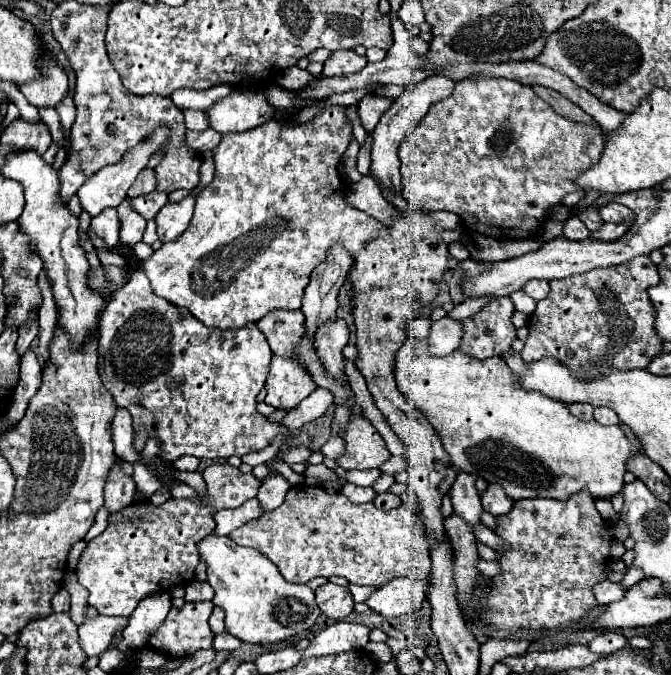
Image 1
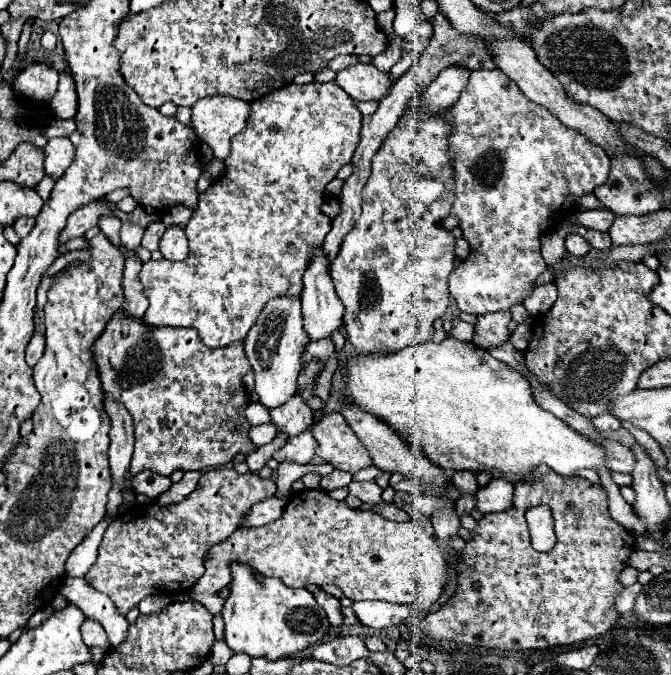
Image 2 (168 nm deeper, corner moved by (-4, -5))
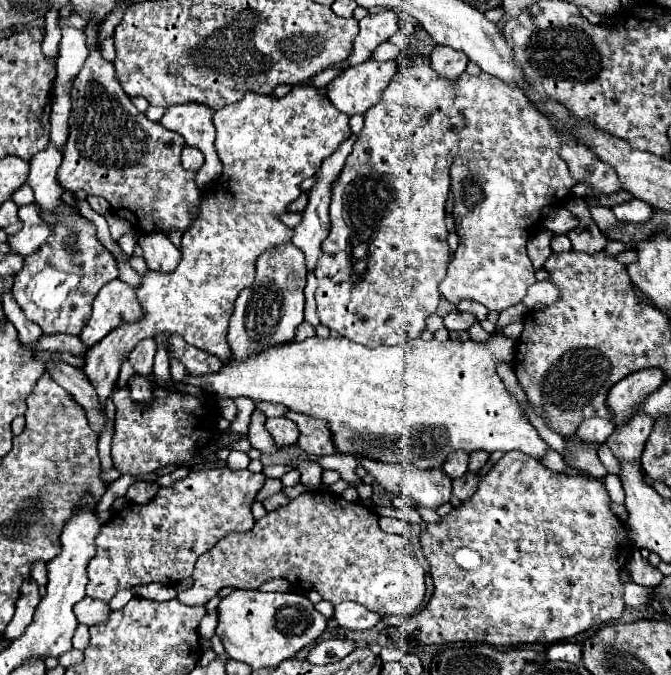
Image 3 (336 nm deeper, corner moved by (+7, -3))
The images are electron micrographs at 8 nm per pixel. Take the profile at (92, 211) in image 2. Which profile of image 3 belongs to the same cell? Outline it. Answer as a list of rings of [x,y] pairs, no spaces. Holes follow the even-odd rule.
[[[36,202],[19,207],[19,219],[23,222],[23,229],[17,235],[9,237],[13,253],[31,255],[51,237],[53,227],[47,221],[43,221],[39,213],[40,207]]]

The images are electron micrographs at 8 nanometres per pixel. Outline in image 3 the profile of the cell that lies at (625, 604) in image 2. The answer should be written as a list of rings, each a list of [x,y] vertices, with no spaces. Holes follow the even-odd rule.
[[[625,583],[625,593],[623,593],[623,601],[627,607],[637,607],[637,605],[643,605],[647,603],[651,597],[651,589],[645,589],[637,583]]]

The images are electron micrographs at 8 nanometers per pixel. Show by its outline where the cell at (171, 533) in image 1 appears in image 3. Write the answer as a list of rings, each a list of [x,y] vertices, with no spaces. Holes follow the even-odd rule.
[[[201,469],[191,471],[169,489],[159,489],[147,505],[125,505],[123,511],[117,511],[101,525],[95,537],[97,553],[87,563],[87,595],[109,603],[121,589],[133,589],[153,581],[177,585],[191,577],[201,553],[209,551],[227,533],[249,531],[253,527],[251,505],[265,479],[263,473],[251,473],[249,469]]]

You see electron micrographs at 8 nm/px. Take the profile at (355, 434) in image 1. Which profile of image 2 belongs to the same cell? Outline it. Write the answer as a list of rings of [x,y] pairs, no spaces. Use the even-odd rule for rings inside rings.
[[[322,413],[320,421],[312,427],[312,435],[318,441],[316,455],[336,469],[356,473],[372,465],[368,449],[340,413]]]

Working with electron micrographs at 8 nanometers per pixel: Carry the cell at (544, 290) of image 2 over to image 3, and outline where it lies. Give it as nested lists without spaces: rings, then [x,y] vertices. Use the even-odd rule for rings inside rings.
[[[541,281],[541,283],[533,283],[529,289],[527,289],[527,295],[523,299],[523,305],[529,309],[529,311],[539,311],[539,309],[545,309],[549,307],[551,303],[555,303],[559,299],[559,291],[553,283],[549,281]]]

